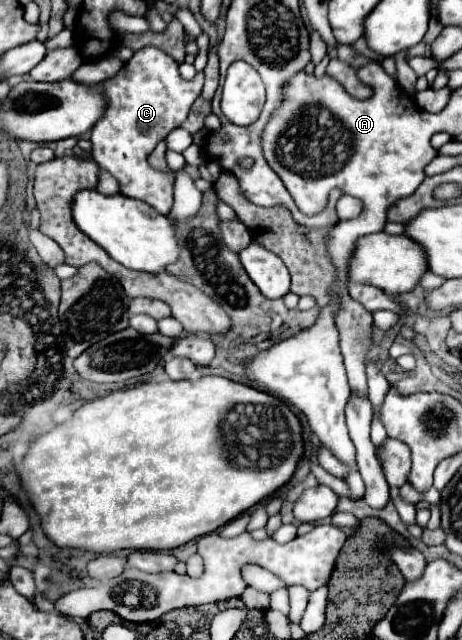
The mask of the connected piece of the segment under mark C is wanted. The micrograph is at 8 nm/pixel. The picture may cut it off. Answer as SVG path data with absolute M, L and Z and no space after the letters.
M218 44L210 46L208 50L208 64L204 68L204 74L198 72L192 80L184 80L172 56L168 56L160 48L146 46L142 48L142 88L134 88L124 74L116 74L114 78L100 82L100 86L104 88L106 110L102 118L92 126L92 158L102 170L108 170L118 180L120 192L124 196L144 200L160 214L170 212L174 180L170 174L150 168L146 158L154 150L154 146L164 140L168 132L172 132L172 126L180 126L186 120L190 106L198 96L212 100L218 86Z

